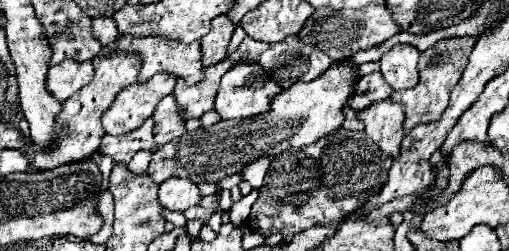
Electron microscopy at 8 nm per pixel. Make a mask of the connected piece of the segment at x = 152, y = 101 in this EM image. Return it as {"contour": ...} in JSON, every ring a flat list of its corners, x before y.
{"contour":[[160,72,142,84,132,84,124,88,110,110,102,116,106,134,120,136,140,128,146,118,150,118,158,106,158,102,174,92,176,76,168,72]]}

